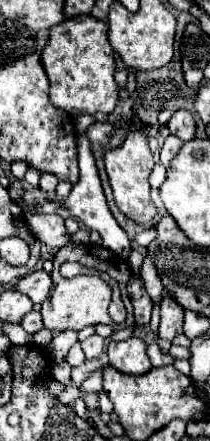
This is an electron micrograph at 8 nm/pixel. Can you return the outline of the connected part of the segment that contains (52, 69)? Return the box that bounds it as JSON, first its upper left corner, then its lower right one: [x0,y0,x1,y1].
[42,16,118,116]

